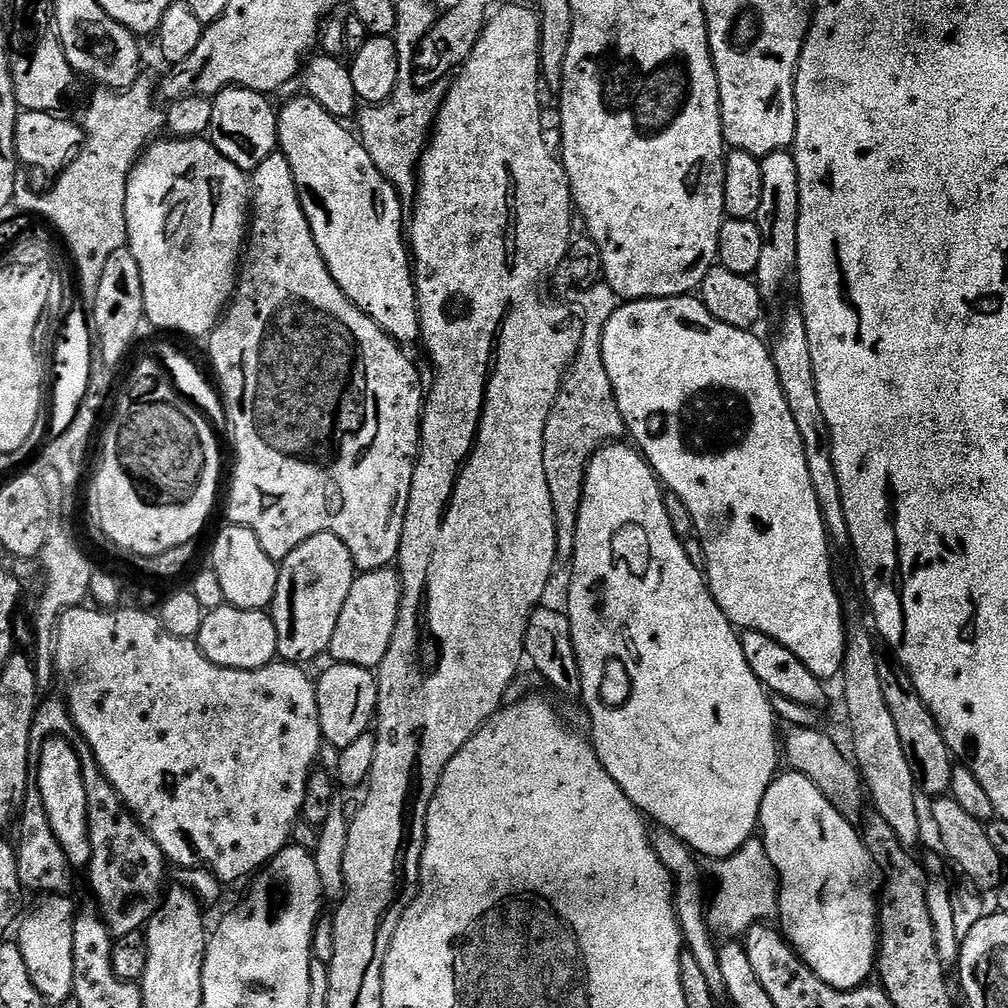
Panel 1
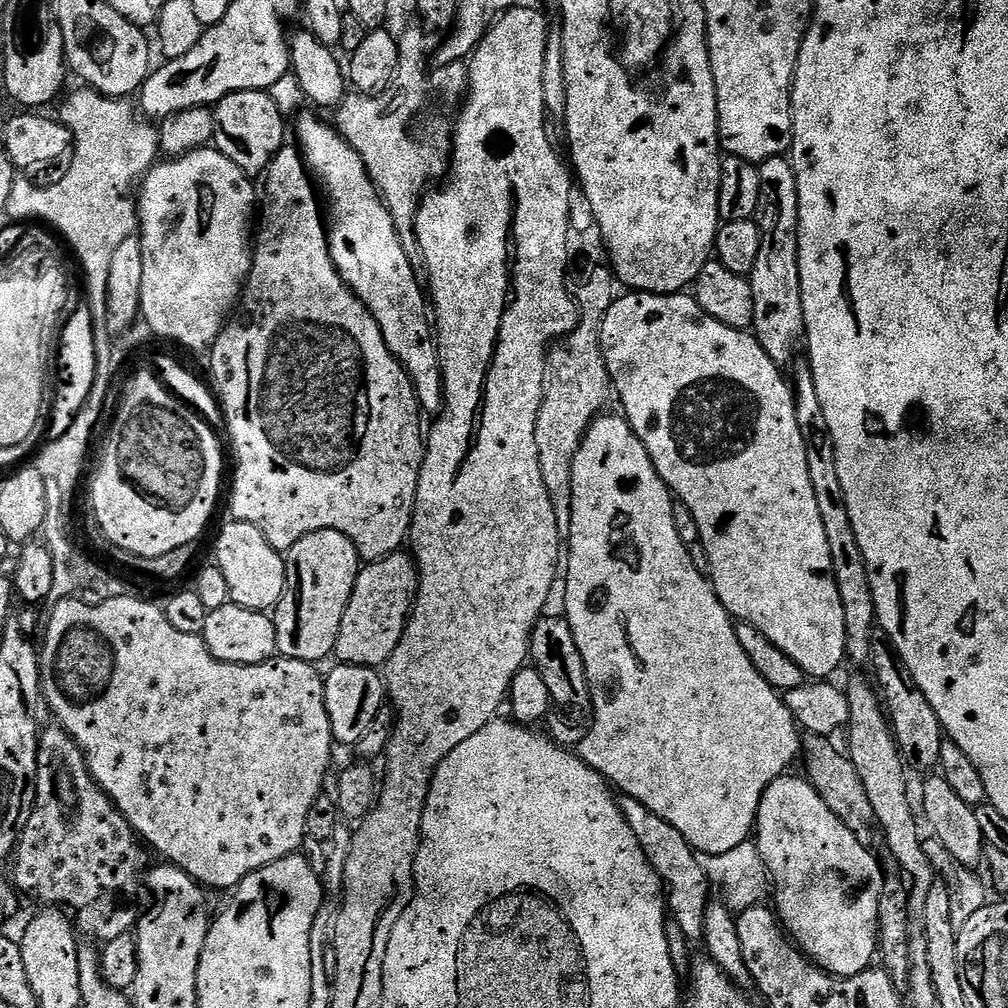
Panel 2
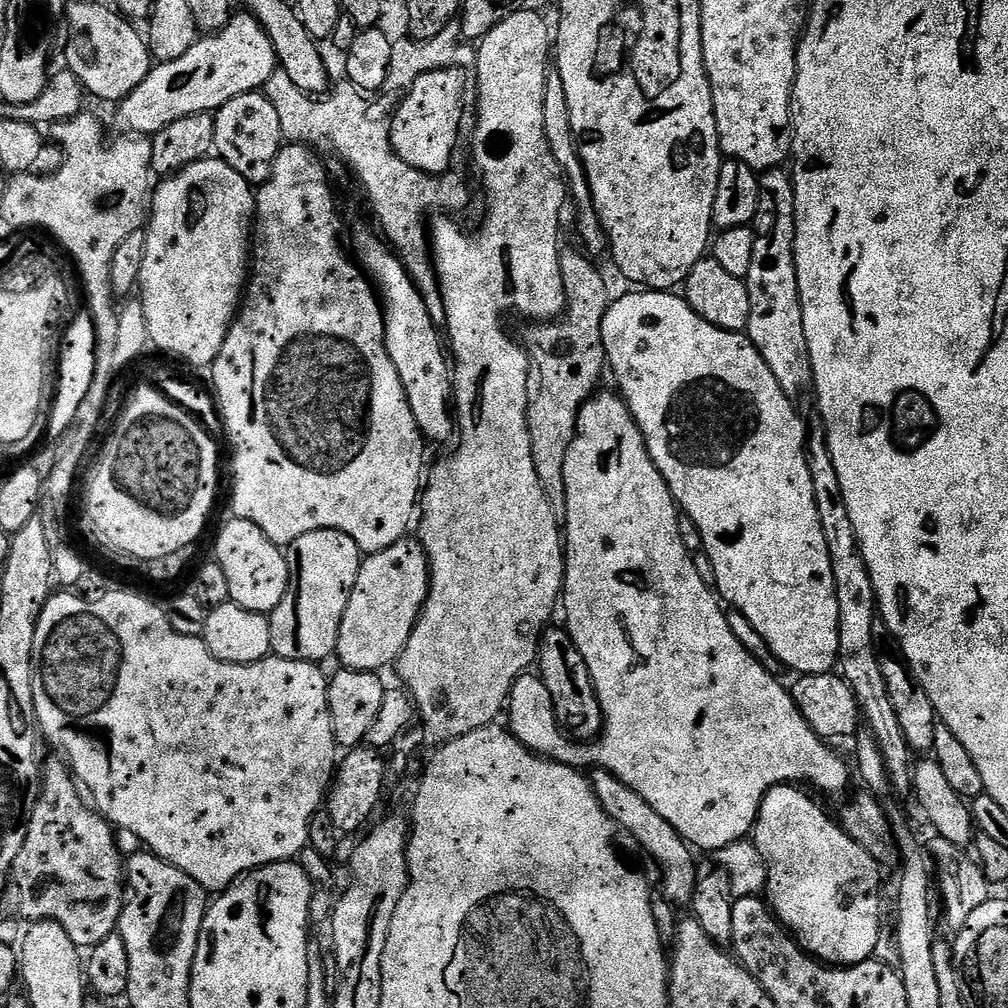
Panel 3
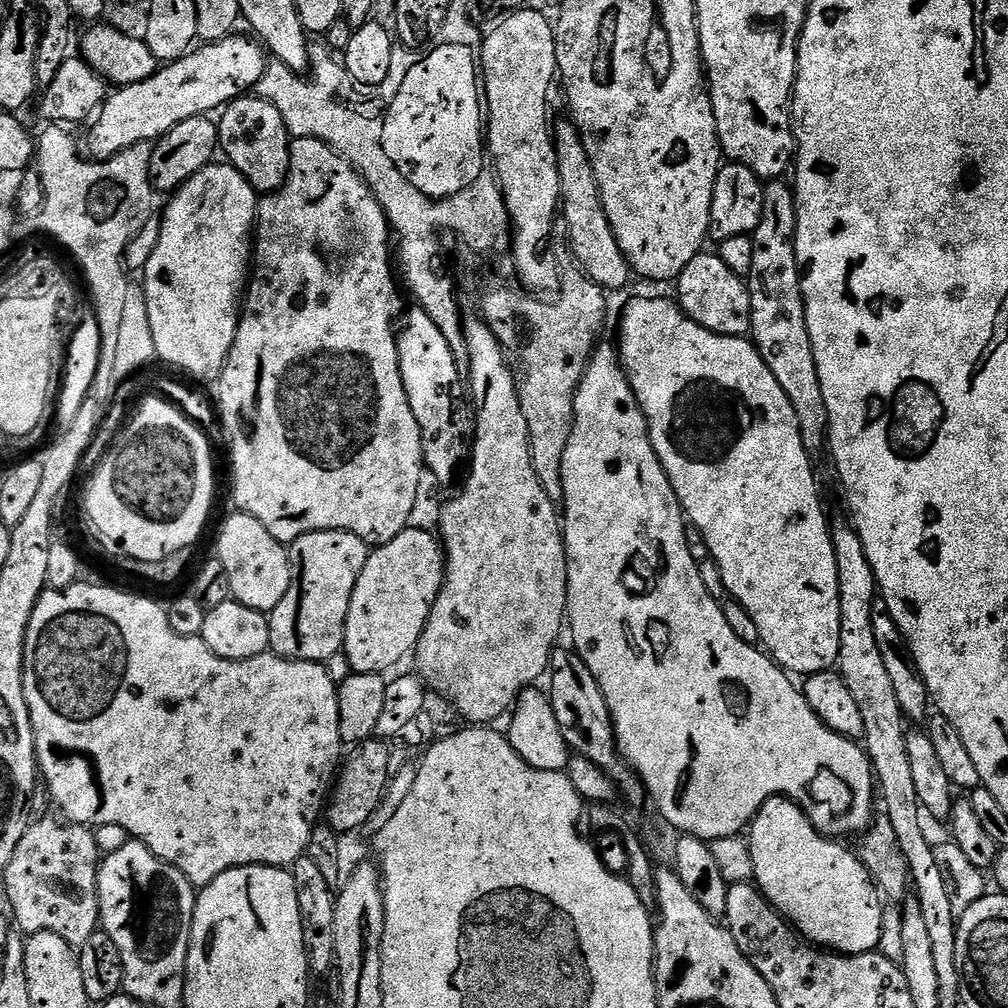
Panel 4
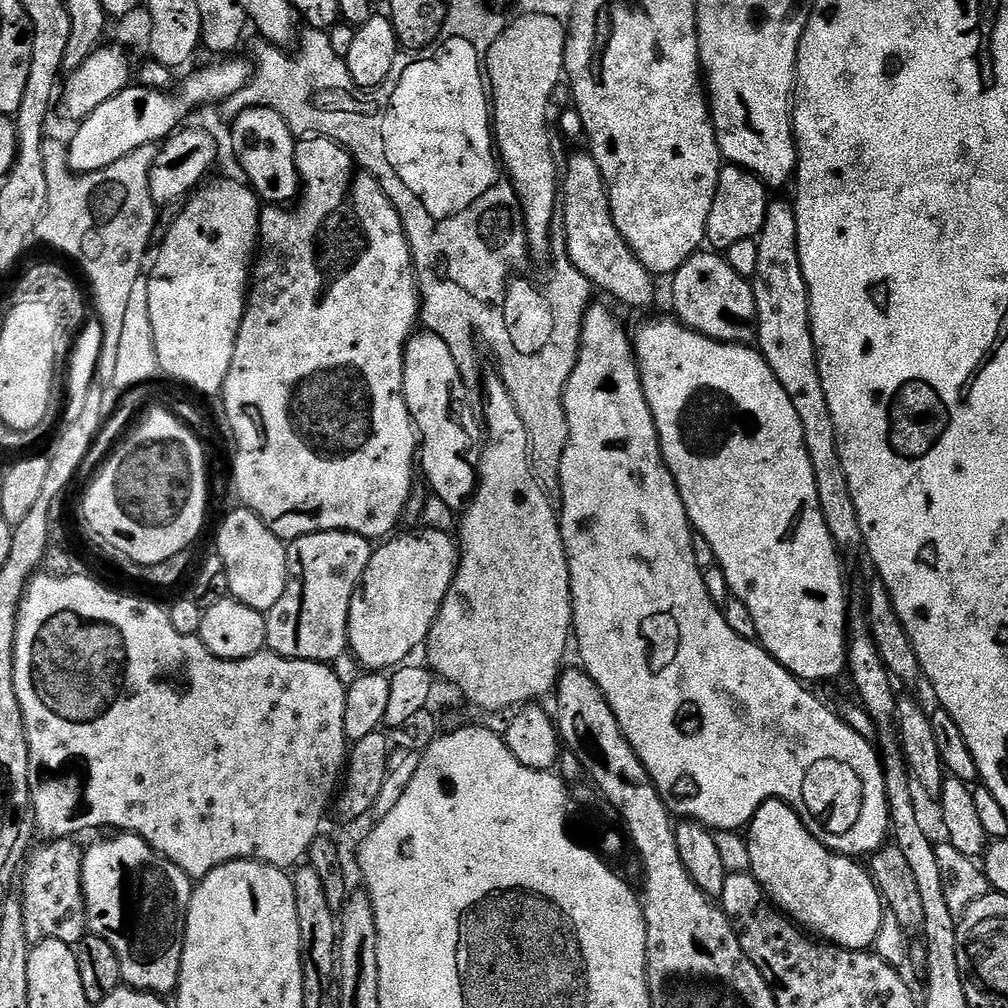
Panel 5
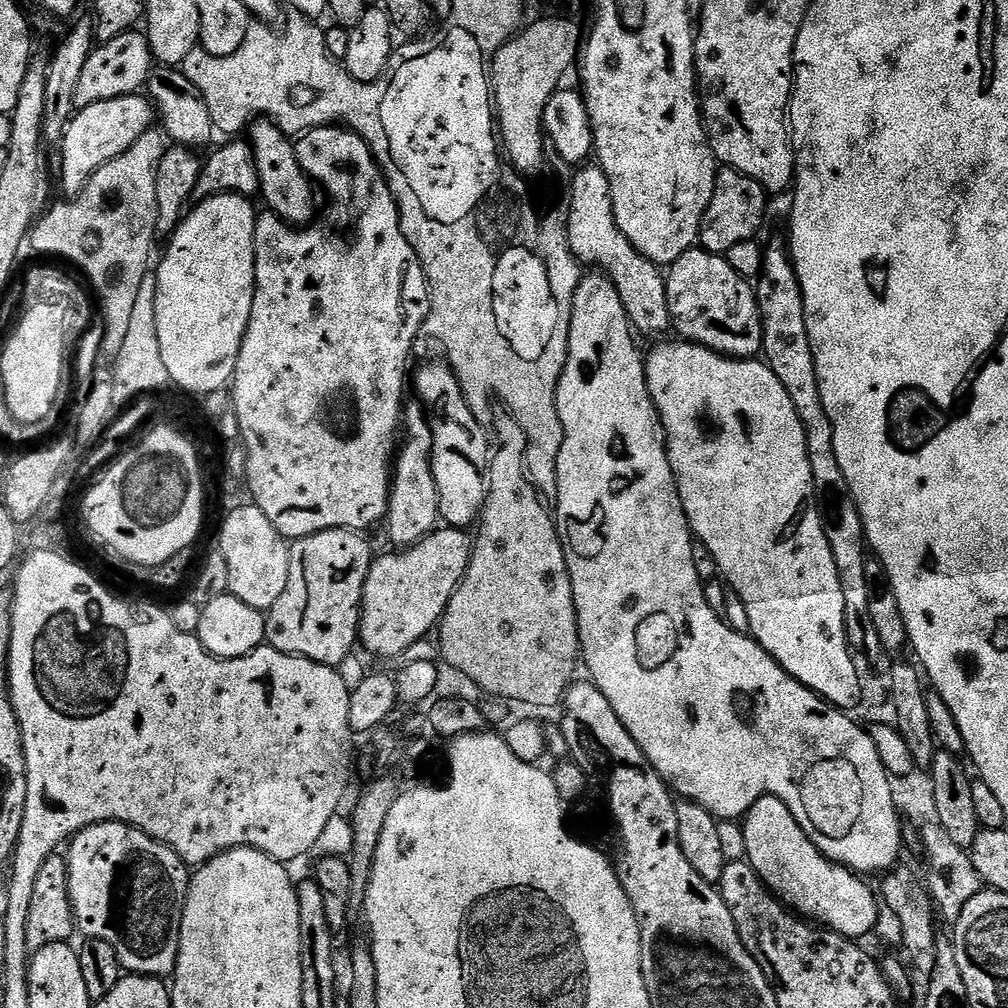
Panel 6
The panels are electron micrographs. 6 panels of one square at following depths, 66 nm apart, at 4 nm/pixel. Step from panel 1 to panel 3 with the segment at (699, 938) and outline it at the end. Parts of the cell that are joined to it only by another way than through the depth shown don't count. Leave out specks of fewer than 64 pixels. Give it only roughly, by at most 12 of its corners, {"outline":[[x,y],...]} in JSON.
{"outline":[[604,768],[589,780],[599,804],[634,836],[687,907],[698,875],[693,849],[640,794]]}

